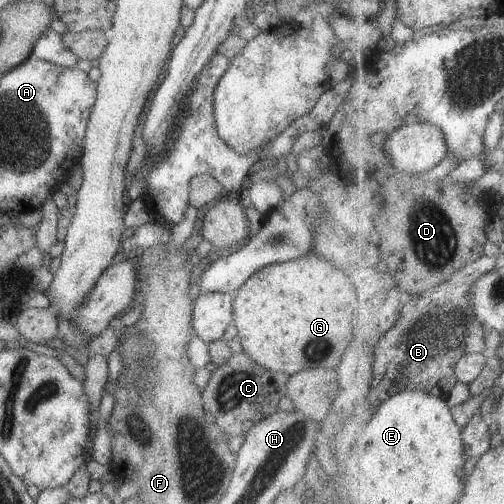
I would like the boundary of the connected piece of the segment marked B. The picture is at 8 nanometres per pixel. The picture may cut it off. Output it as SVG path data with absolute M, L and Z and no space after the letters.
M481 256L461 266L439 286L411 296L392 329L374 340L373 382L367 398L371 411L381 408L401 390L421 390L445 400L451 398L451 390L459 386L455 364L468 353L489 354L487 338L491 338L491 330L473 314L473 284L497 266L496 256Z

